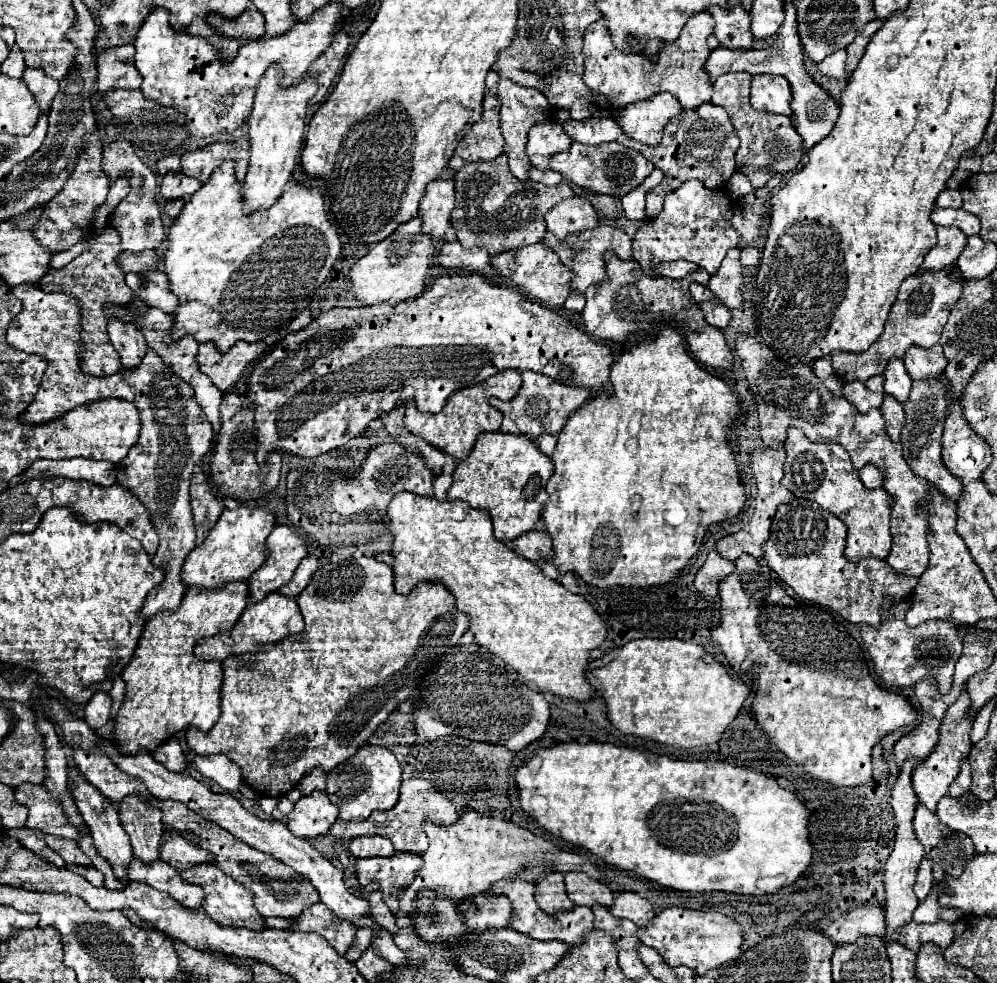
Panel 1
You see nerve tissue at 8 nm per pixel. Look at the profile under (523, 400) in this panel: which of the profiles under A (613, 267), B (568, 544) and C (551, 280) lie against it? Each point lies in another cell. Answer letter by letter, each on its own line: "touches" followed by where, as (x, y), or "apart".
A: apart
B: touches (574, 411)
C: apart

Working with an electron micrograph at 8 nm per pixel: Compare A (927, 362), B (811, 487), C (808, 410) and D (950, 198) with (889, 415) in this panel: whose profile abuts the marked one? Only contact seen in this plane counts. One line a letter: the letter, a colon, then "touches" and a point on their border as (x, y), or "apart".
A: apart
B: apart
C: touches (885, 428)
D: apart

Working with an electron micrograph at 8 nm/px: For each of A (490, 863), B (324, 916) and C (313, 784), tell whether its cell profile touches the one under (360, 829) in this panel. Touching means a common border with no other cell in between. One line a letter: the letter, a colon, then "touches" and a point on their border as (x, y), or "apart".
A: touches (435, 823)
B: apart
C: apart

